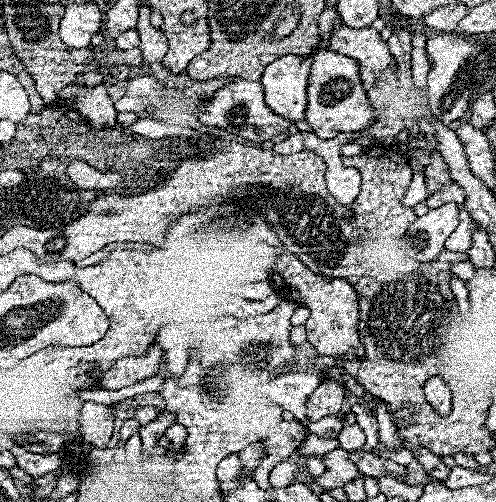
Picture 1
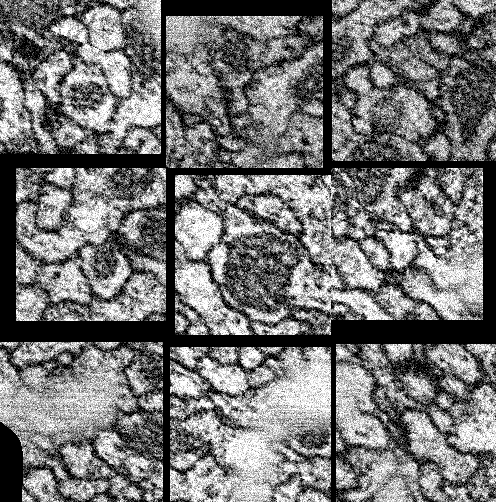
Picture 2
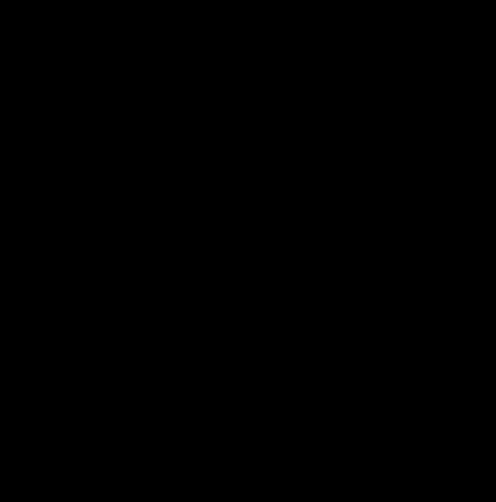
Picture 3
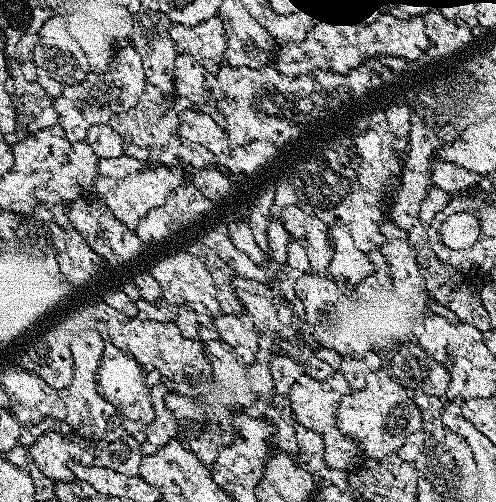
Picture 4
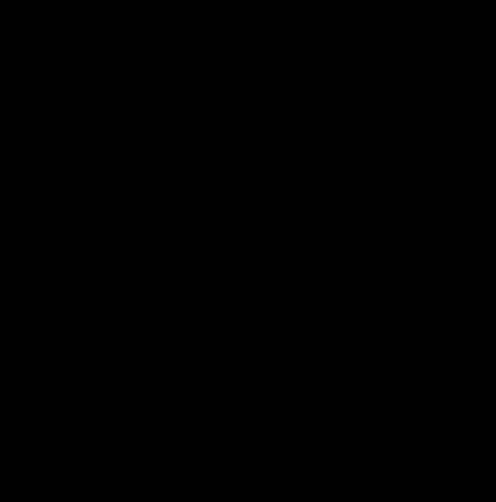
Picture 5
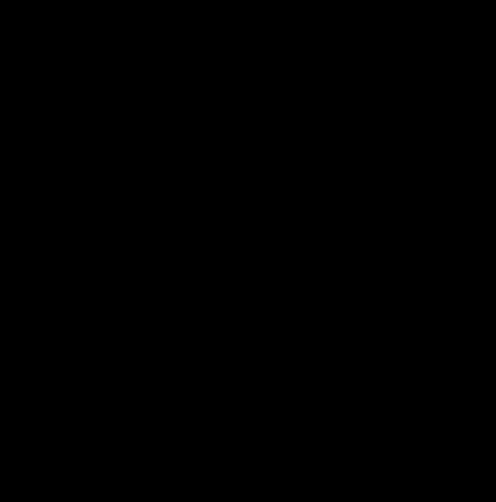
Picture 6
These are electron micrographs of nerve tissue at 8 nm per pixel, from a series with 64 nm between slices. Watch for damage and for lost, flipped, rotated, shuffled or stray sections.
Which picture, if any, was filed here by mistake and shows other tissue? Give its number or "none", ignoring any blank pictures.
1

